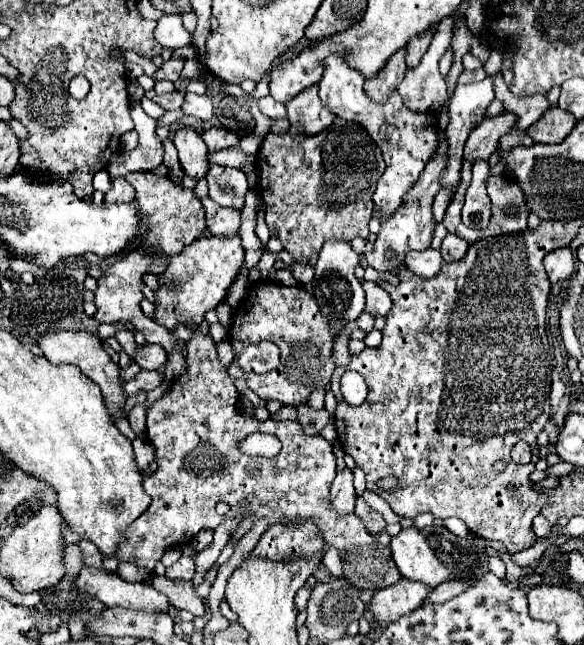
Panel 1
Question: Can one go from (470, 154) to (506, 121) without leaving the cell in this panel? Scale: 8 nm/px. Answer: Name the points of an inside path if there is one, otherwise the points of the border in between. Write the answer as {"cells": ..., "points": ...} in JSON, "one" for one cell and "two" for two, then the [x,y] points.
{"cells":"one","points":[[476,154]]}

